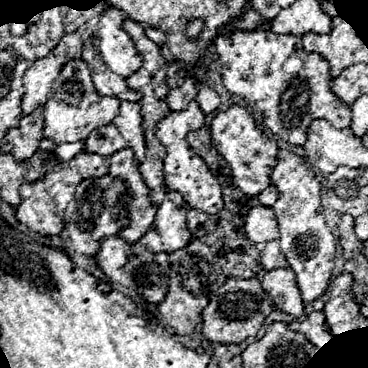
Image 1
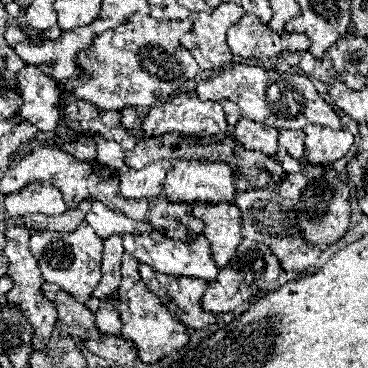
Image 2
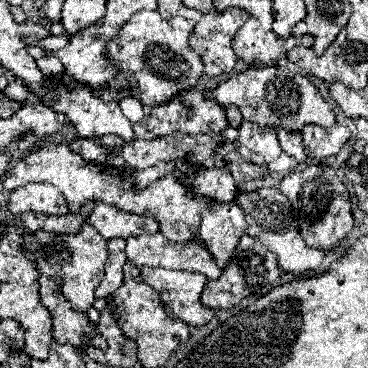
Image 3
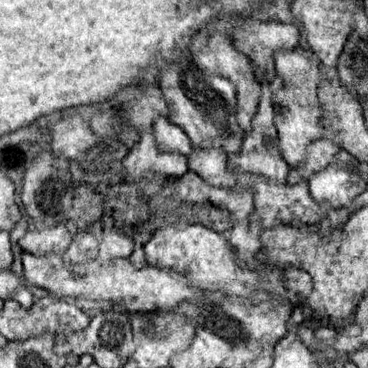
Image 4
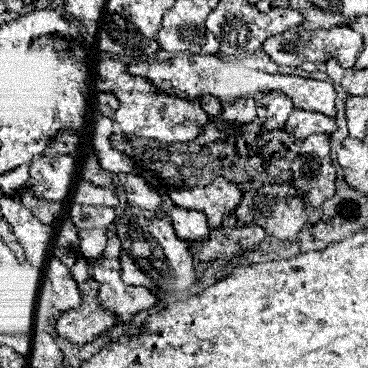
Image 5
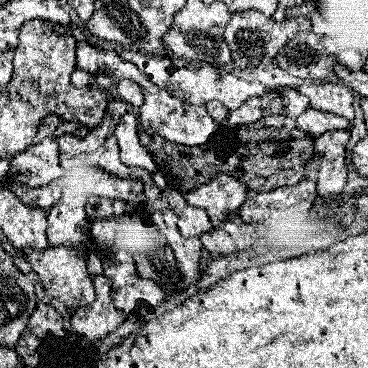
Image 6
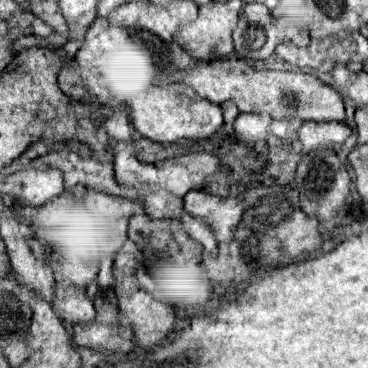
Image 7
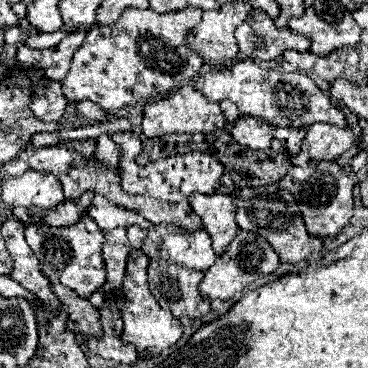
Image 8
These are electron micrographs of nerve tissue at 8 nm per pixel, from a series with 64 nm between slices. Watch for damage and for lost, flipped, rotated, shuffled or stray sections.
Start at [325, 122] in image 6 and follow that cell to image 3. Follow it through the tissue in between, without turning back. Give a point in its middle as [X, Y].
[321, 143]

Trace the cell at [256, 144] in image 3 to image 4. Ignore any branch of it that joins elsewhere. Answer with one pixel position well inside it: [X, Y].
[113, 246]

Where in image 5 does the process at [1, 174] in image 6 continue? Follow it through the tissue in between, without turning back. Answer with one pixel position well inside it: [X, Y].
[11, 180]

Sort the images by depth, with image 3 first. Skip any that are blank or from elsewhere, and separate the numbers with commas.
3, 2, 8, 1, 7, 4, 5, 6

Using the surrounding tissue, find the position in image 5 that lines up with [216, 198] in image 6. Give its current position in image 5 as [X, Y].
[212, 195]

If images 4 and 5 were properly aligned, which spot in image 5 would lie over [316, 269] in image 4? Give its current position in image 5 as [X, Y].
[75, 101]

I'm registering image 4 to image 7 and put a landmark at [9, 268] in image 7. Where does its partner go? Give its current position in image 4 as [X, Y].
[361, 101]

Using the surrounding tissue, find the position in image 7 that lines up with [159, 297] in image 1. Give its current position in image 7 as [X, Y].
[277, 253]

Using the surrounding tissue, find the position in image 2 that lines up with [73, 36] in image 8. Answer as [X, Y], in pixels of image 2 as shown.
[69, 36]

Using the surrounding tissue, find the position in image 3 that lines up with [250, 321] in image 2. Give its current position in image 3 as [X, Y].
[249, 315]

